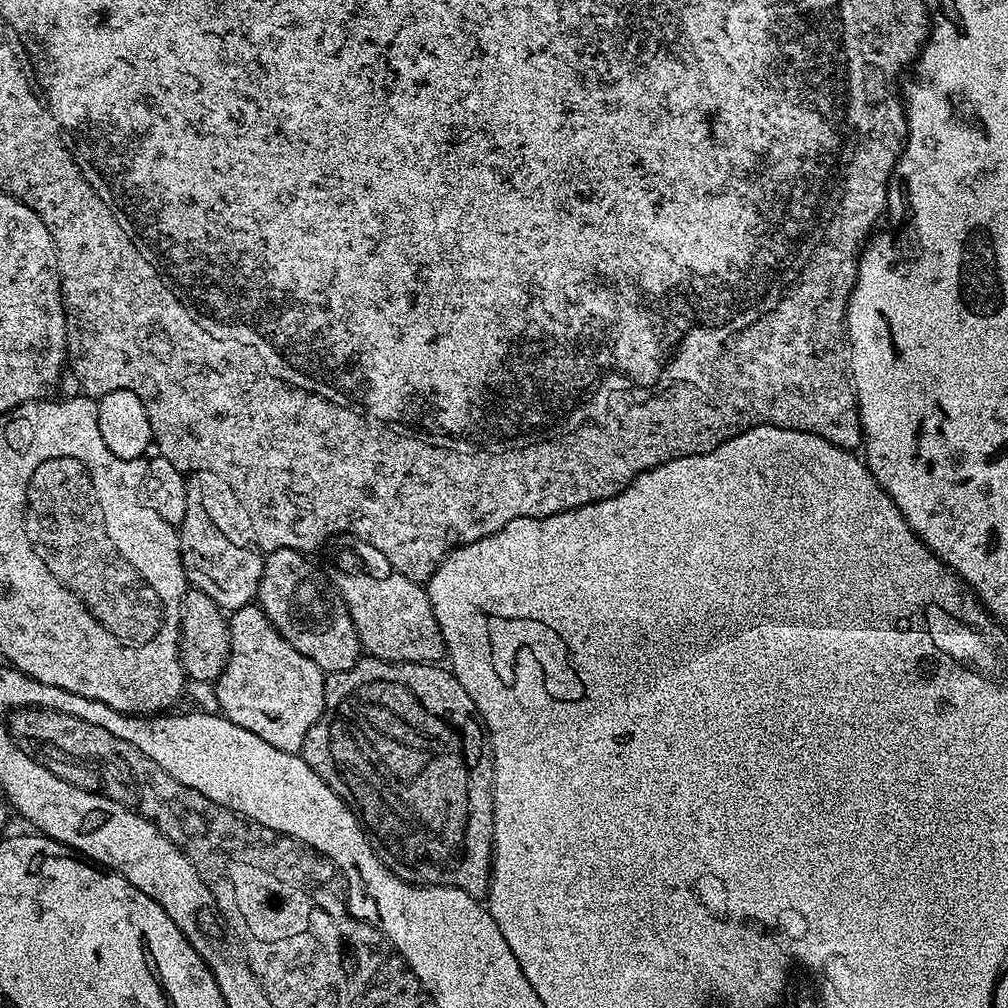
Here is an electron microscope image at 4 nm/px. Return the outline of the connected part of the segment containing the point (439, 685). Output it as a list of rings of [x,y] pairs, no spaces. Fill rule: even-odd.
[[[360,658],[352,669],[346,669],[344,672],[334,672],[334,682],[336,686],[324,686],[324,694],[348,694],[350,688],[364,684],[368,680],[374,680],[376,686],[384,688],[394,688],[396,694],[402,694],[404,690],[410,692],[410,696],[416,702],[416,696],[420,704],[424,706],[424,714],[432,714],[436,718],[450,718],[452,722],[464,726],[464,730],[470,726],[470,718],[477,718],[478,713],[470,694],[462,688],[456,681],[456,677],[451,671],[444,672],[435,663],[431,664],[394,664],[390,660],[378,660],[375,658]]]

